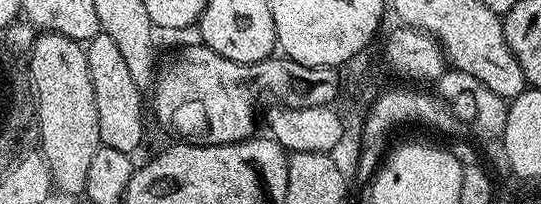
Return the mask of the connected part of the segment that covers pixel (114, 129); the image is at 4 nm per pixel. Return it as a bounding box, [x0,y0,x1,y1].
[85,33,145,153]

